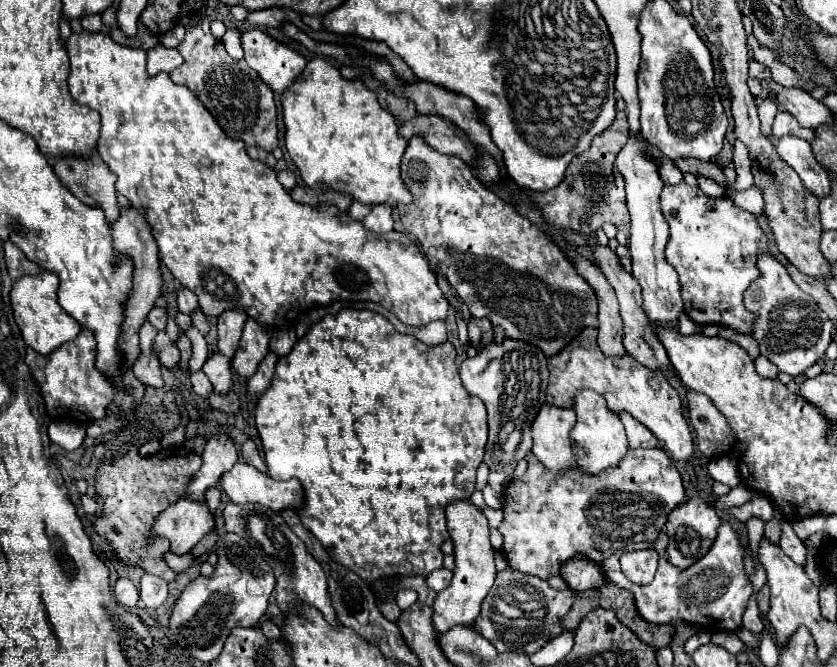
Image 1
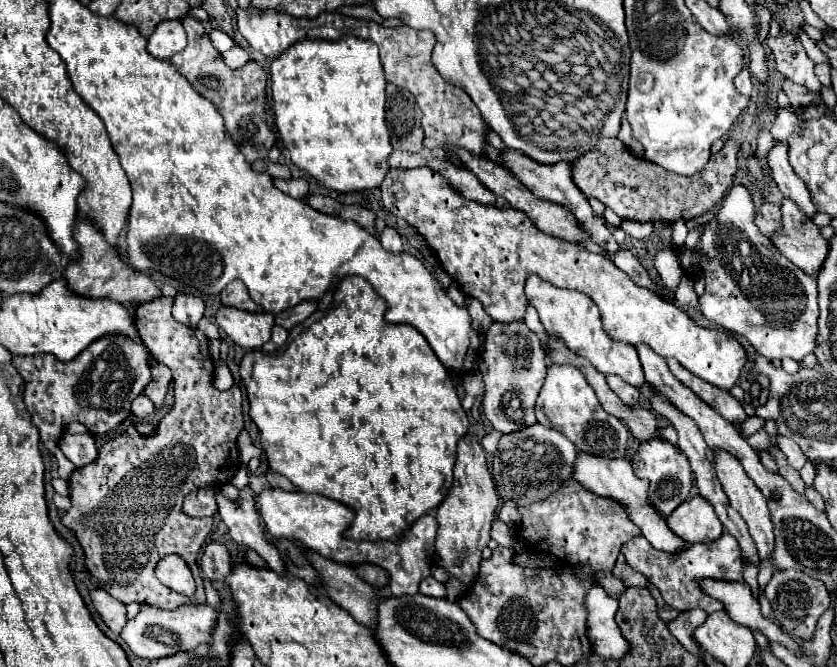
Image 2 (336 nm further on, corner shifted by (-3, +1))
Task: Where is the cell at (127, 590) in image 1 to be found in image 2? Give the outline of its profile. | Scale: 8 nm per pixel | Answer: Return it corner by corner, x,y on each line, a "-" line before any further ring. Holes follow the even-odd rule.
100,588
92,590
92,600
94,600
94,608
98,610
98,614
102,616
106,626
112,632
120,632
124,628
124,624
128,622
126,604
112,598
106,590
100,590

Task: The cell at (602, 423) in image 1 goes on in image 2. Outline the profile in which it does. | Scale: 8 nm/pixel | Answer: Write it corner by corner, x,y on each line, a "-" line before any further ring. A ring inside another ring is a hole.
560,364
548,366
546,382
536,400
536,418
542,426
554,428
560,434
564,434
580,452
588,452
604,458
626,456
628,428
616,416
608,414
600,406
584,374
574,366
560,366

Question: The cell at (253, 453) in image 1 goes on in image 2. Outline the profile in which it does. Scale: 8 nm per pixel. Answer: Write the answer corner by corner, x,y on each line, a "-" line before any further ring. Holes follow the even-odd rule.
268,470
264,476
266,476
266,480
270,482
270,486
274,486
274,488
282,488
282,490
296,490
296,488
290,484
290,480
288,480
288,478
280,476
280,474
278,474
278,472
274,472
274,470

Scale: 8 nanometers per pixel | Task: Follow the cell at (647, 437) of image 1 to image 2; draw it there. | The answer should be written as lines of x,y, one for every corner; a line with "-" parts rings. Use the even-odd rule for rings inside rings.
608,376
608,386
612,388
612,392
616,392
616,396
626,404
626,406
636,406
638,404
638,388
626,384
620,376

